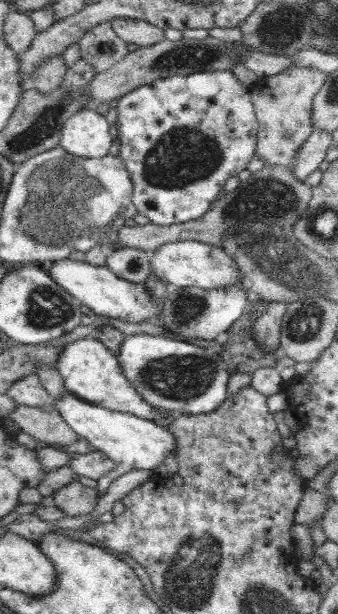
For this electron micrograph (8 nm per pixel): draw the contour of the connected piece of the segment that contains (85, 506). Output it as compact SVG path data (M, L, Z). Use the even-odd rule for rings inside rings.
M72 481L68 485L57 489L49 502L61 509L68 517L90 514L98 503L99 495L96 488Z

